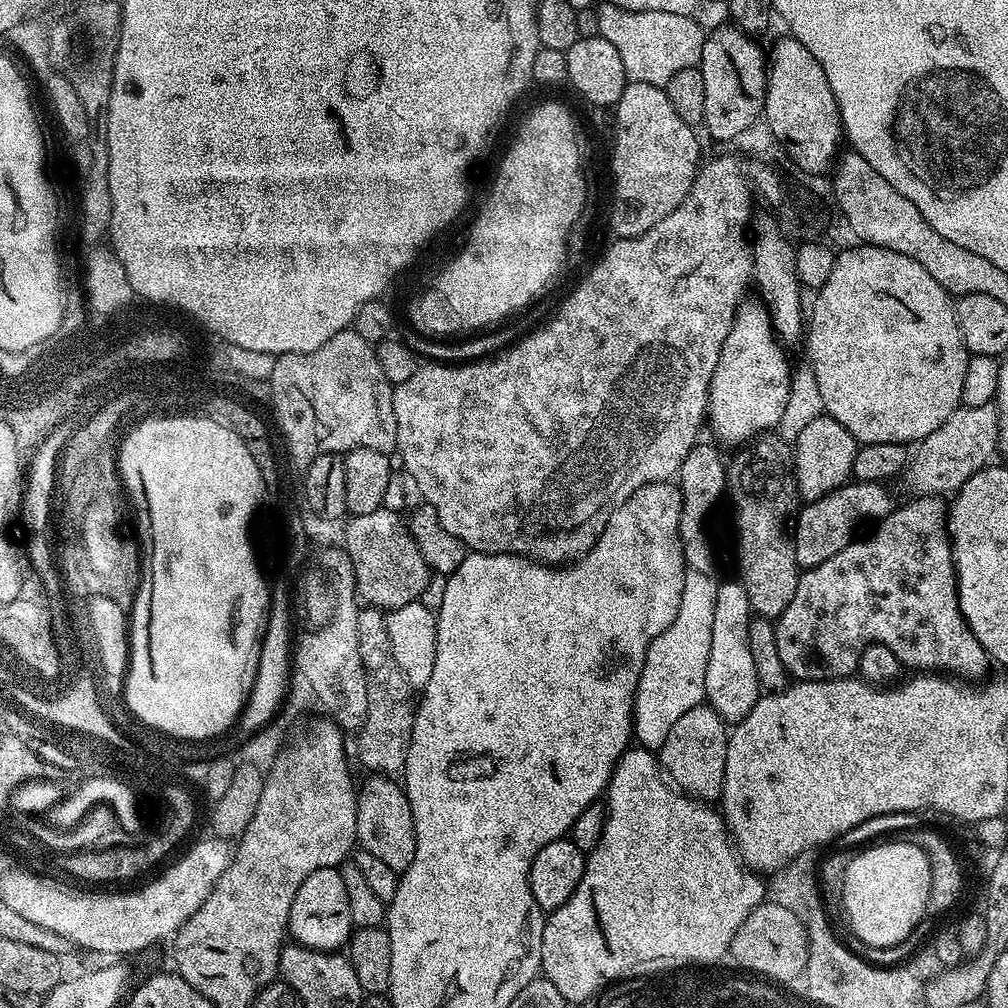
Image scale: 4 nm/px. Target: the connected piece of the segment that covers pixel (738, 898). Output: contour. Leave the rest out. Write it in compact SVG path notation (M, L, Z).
M630 746L620 756L616 769L606 789L606 807L608 817L602 830L602 838L598 838L598 846L587 853L584 861L584 873L570 897L561 908L556 909L545 919L544 933L542 934L542 962L540 971L543 979L554 982L558 986L558 994L570 1003L583 1005L592 995L603 993L613 982L621 981L633 975L636 968L647 966L650 962L665 960L667 962L687 962L692 966L712 966L725 955L729 955L732 939L738 934L742 922L746 922L748 915L758 905L765 903L764 884L753 869L745 866L730 839L730 833L725 825L723 815L716 812L711 803L695 799L673 786L666 779L658 763L655 751L639 746Z

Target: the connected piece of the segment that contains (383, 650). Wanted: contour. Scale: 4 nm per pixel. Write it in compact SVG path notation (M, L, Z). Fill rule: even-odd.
M361 607L358 614L358 654L362 654L362 666L366 670L366 718L355 737L356 756L362 767L369 768L369 773L403 773L416 717L412 700L414 689L406 674L402 674L402 666L394 662L394 649L390 647L390 634L386 631L386 615L381 609Z

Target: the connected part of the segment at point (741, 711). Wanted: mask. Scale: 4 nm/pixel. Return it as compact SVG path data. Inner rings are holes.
M732 578L719 585L714 598L714 627L711 628L709 661L706 662L704 700L727 721L736 725L754 710L762 695L758 674L754 670L754 657L750 654L748 622L753 615L750 598L739 579Z

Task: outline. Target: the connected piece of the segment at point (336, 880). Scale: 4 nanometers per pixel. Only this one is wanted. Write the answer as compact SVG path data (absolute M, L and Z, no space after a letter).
M323 868L314 870L302 886L298 886L298 894L294 894L294 906L290 906L288 932L291 939L303 948L313 948L319 952L335 952L347 945L354 925L350 918L350 898L346 898L346 885L342 882L339 868Z

